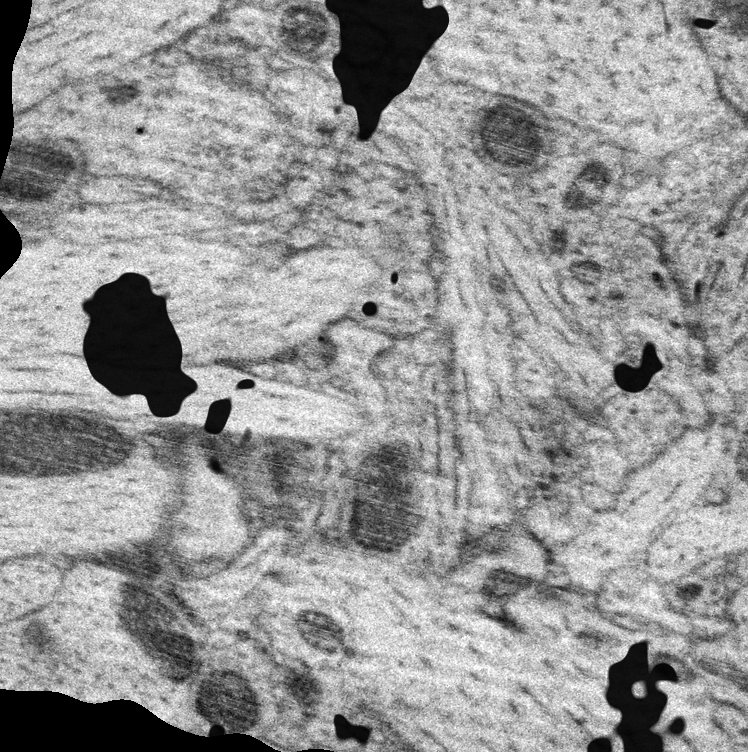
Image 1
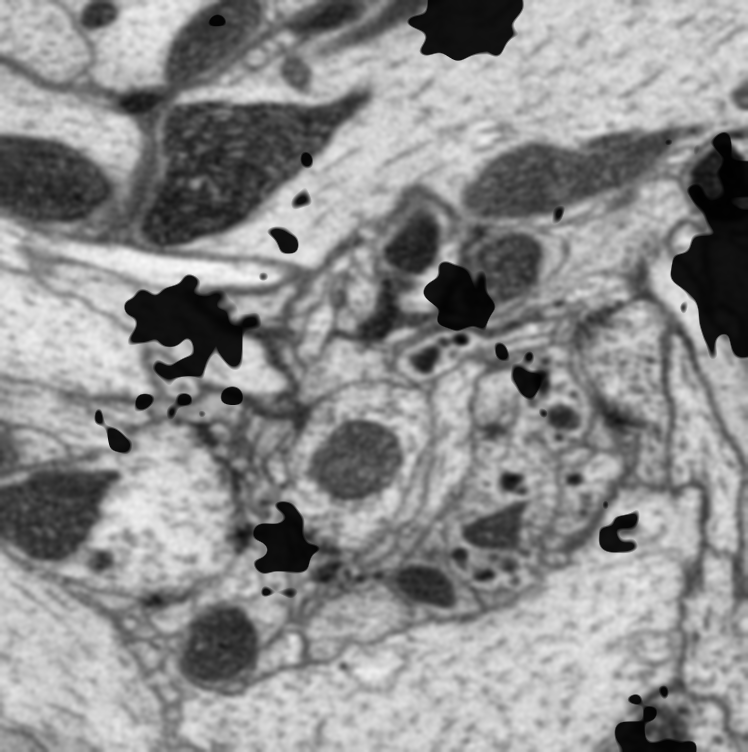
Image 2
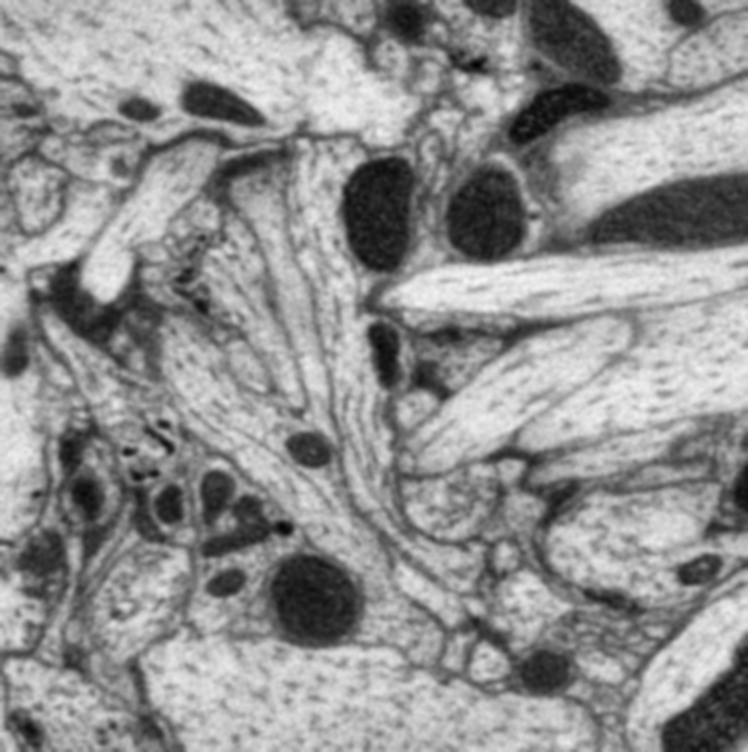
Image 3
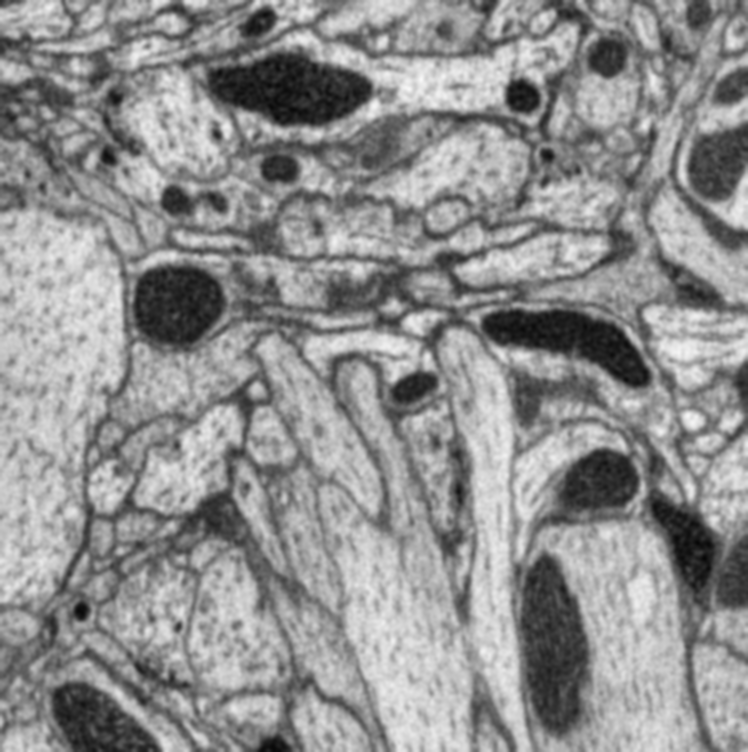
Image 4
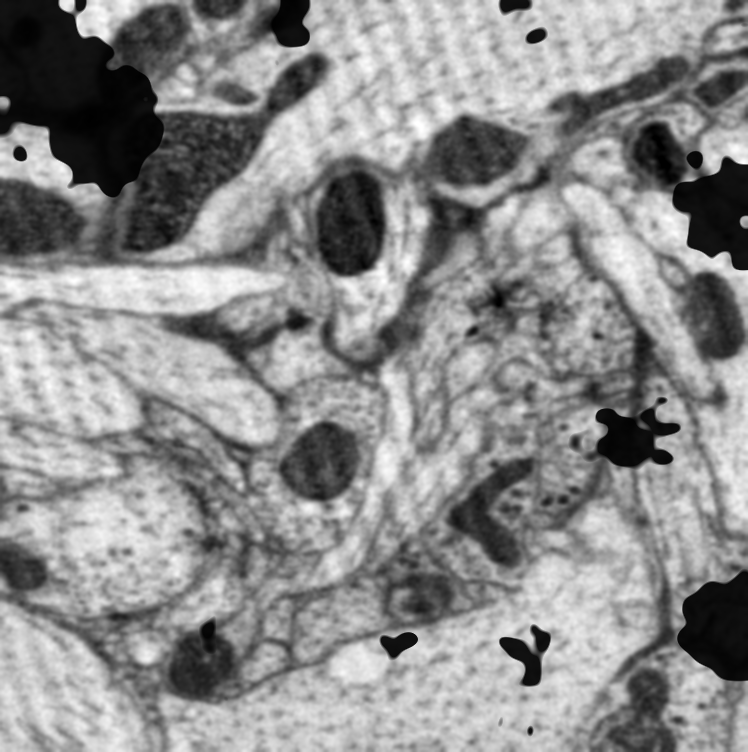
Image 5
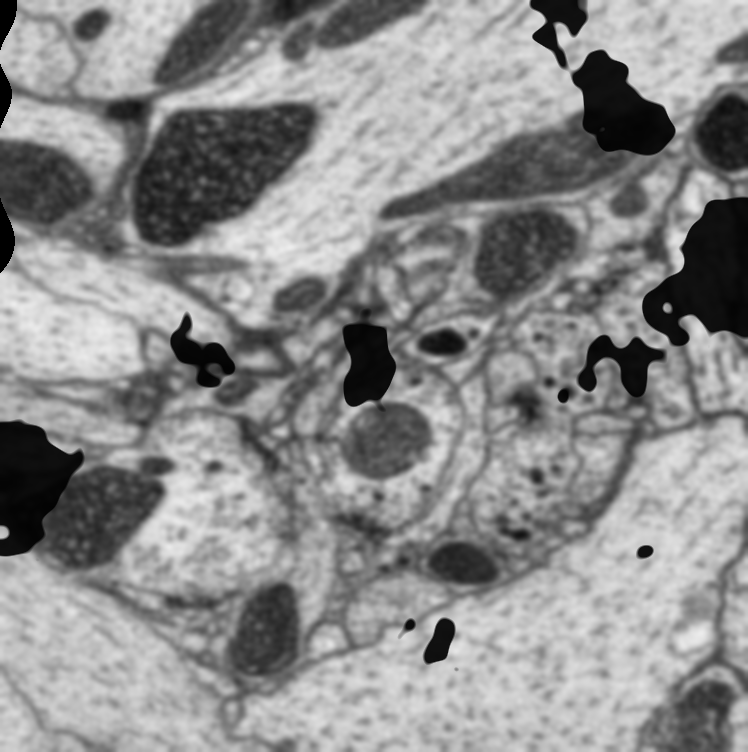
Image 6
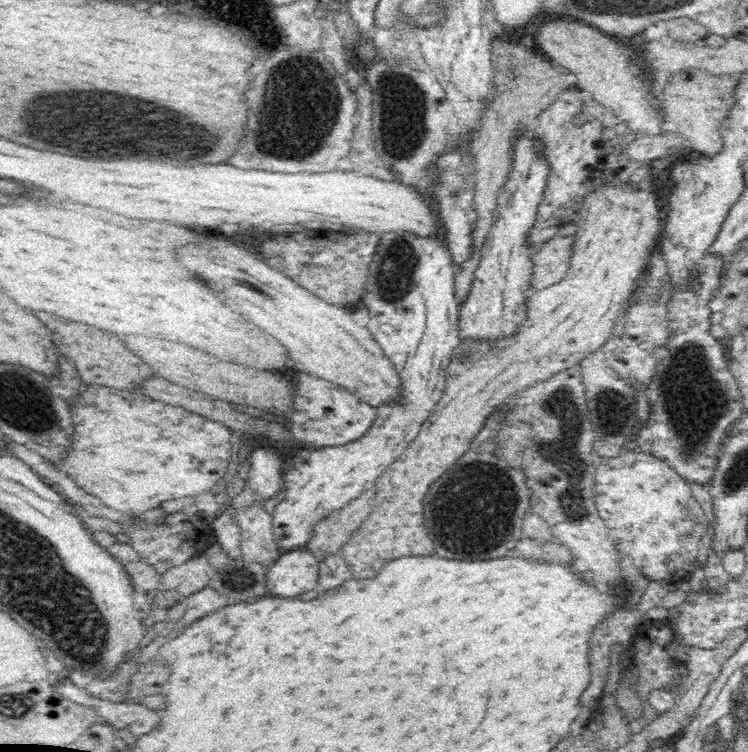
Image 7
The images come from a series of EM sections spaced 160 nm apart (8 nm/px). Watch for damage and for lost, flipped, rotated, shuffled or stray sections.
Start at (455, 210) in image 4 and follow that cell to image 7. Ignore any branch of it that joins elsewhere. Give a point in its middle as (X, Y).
(550, 263)

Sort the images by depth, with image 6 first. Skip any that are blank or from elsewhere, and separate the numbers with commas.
6, 2, 5, 1, 3, 7, 4

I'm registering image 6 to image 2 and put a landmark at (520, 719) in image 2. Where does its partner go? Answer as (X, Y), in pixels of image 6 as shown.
(563, 689)

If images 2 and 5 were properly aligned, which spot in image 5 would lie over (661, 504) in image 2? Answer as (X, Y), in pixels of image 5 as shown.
(634, 473)

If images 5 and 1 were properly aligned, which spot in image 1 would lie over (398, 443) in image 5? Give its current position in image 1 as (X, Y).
(472, 277)

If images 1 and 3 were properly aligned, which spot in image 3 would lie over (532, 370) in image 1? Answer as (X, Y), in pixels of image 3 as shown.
(257, 372)

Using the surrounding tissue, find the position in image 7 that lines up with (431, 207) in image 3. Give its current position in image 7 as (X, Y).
(349, 113)

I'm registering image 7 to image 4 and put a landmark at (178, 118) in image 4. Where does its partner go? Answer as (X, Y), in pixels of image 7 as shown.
(663, 519)

